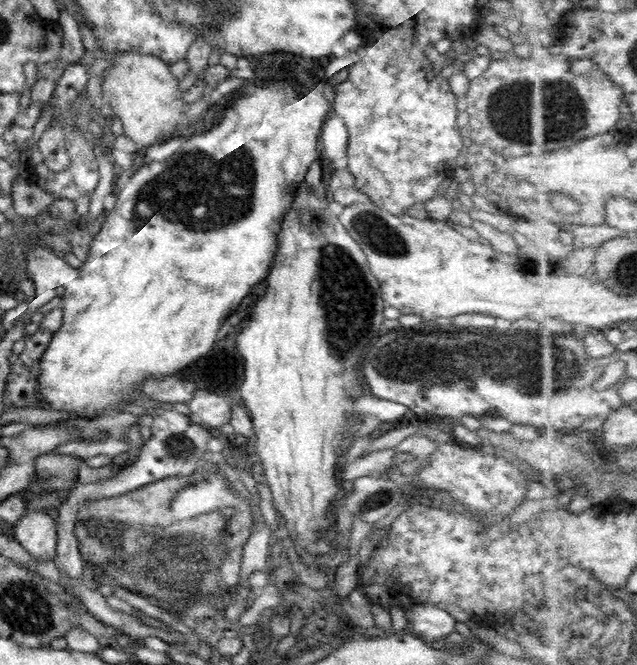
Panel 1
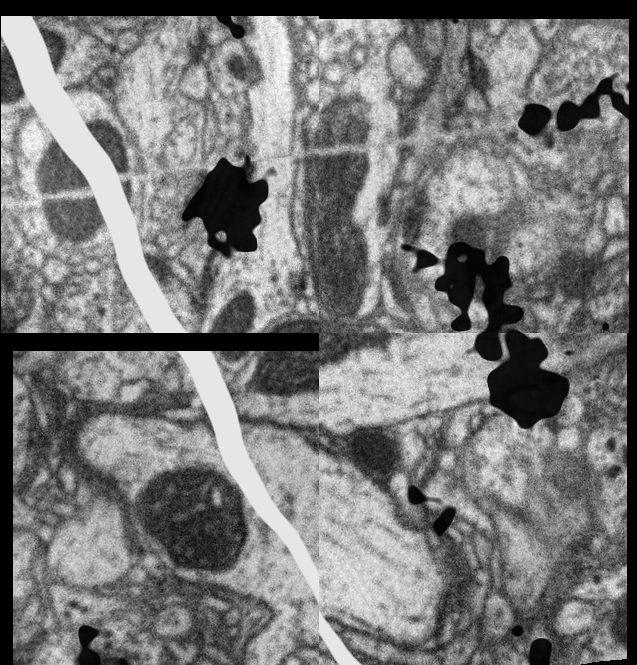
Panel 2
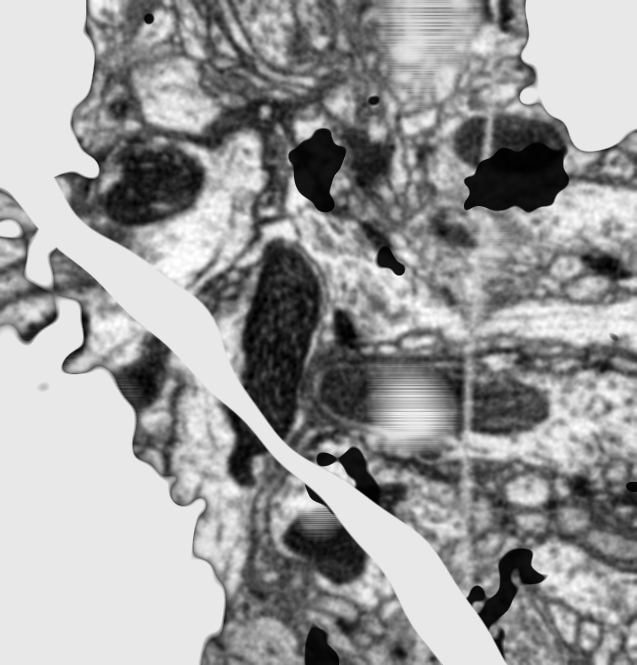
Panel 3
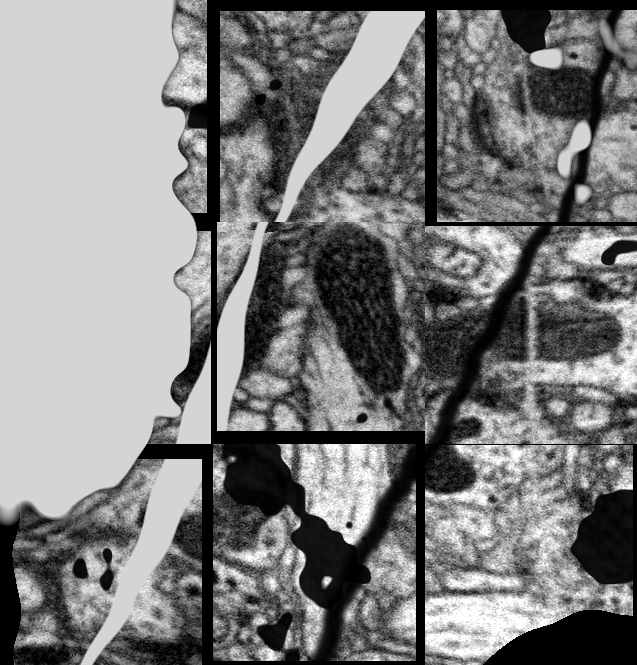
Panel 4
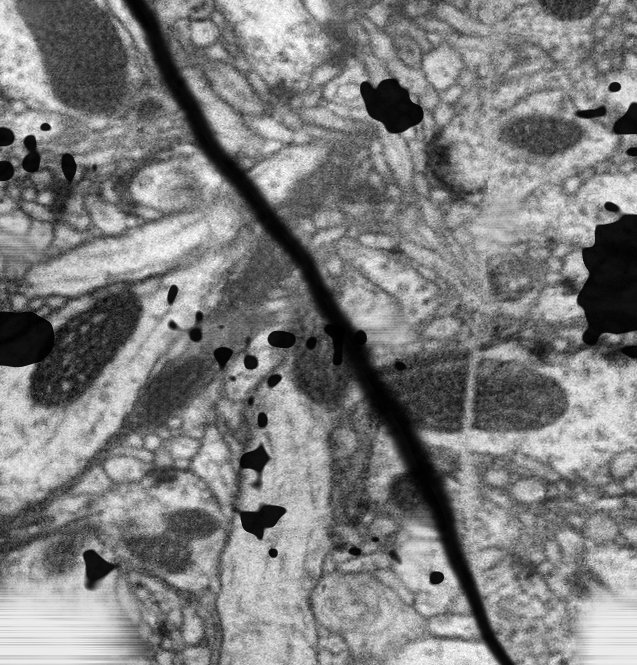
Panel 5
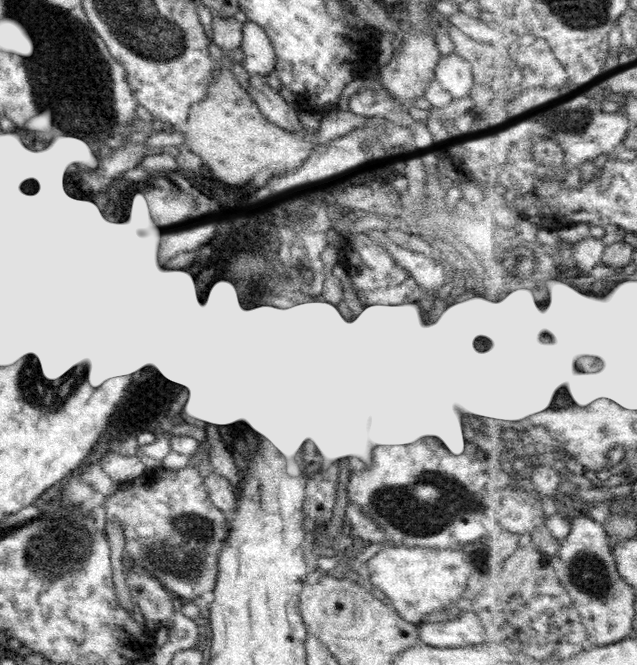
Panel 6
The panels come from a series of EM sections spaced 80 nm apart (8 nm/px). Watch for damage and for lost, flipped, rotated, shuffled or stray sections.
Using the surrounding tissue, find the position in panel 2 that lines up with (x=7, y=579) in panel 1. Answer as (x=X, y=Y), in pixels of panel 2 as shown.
(x=603, y=645)

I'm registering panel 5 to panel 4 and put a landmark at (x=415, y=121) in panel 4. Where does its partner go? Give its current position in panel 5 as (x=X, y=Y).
(x=366, y=151)

